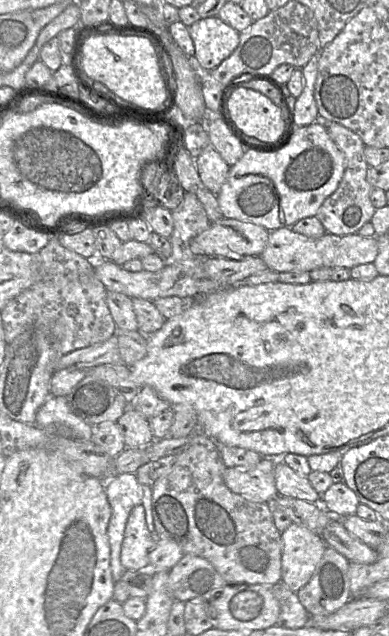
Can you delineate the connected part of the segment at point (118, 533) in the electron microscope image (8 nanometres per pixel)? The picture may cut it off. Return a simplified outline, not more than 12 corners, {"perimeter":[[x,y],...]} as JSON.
{"perimeter":[[135,473],[105,483],[114,582],[127,570],[121,546],[131,511],[142,504]]}

